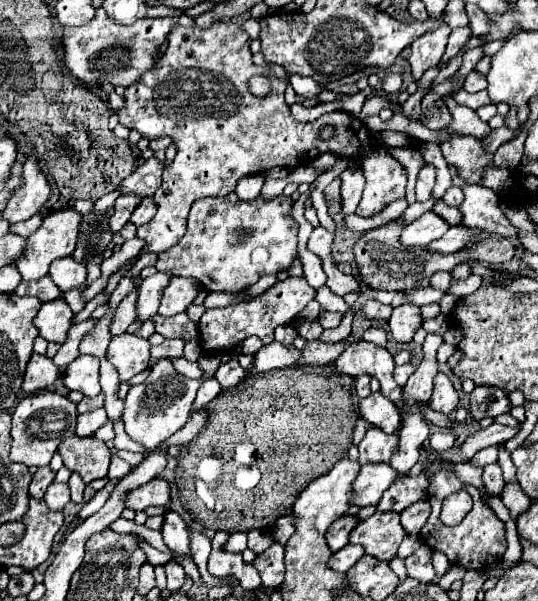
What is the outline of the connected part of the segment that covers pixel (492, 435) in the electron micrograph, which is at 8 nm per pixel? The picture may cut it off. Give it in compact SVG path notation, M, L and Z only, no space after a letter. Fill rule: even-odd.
M492 424L488 428L482 428L480 432L472 434L466 438L466 442L460 446L460 454L466 458L472 458L478 450L486 448L486 446L494 446L494 444L504 444L510 438L514 438L520 432L522 424L510 428L510 426L502 426L502 424Z

